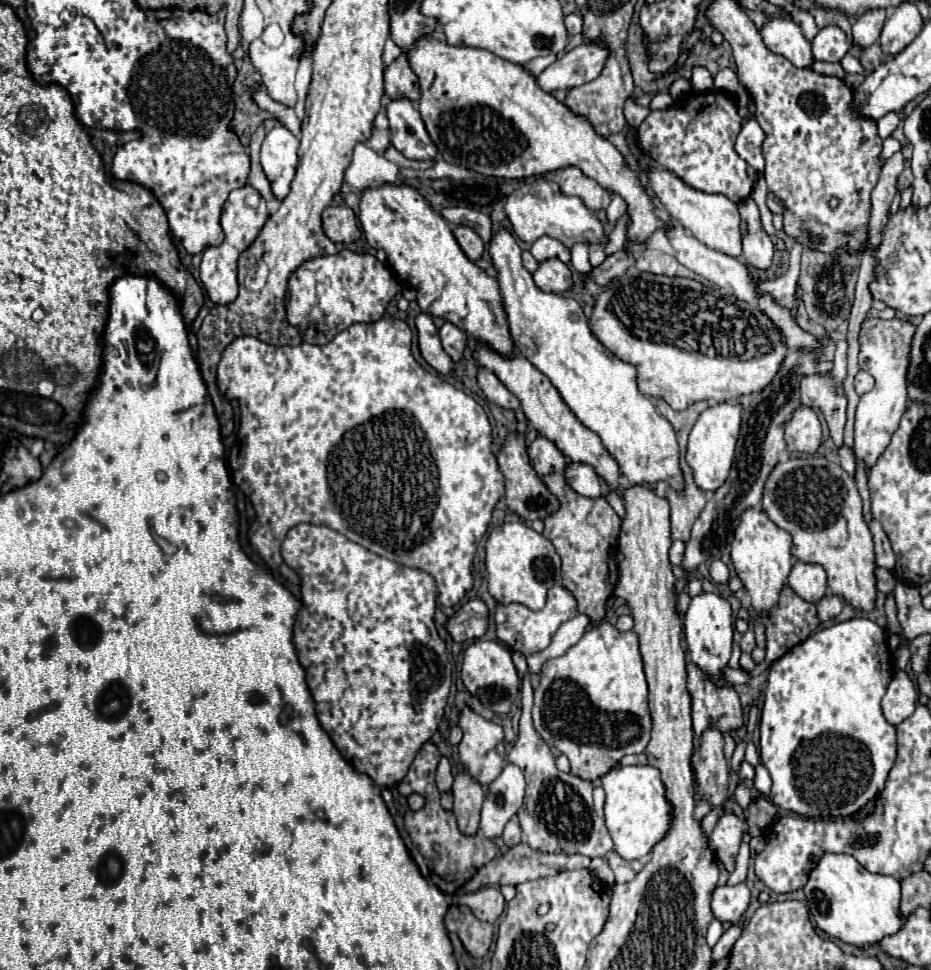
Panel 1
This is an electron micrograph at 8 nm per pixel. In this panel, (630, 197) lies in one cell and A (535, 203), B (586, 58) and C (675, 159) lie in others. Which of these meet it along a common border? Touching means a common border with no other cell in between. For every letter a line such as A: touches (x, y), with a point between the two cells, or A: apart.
A: touches (530, 178)
B: touches (541, 88)
C: apart

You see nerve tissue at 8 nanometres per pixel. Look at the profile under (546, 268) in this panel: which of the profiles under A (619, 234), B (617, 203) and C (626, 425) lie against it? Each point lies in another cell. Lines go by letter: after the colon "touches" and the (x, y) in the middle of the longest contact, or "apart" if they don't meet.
A: apart
B: apart
C: touches (544, 290)

